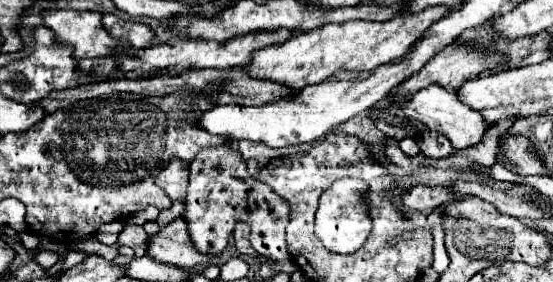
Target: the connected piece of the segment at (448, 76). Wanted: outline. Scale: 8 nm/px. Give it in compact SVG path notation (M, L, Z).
M447 46L445 50L441 50L441 54L437 54L437 58L429 60L417 74L407 78L399 86L401 98L429 84L439 84L457 90L467 78L475 78L481 72L495 68L499 60L501 56L495 54L479 54L463 46Z

